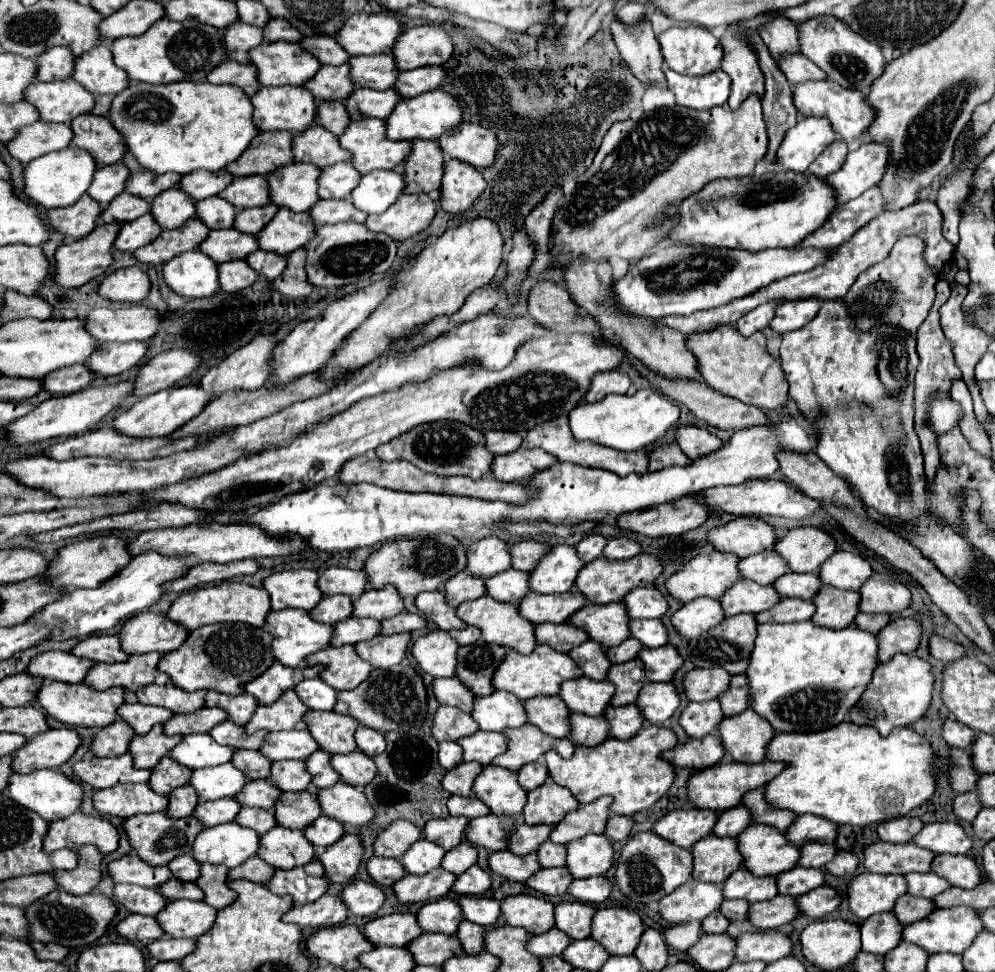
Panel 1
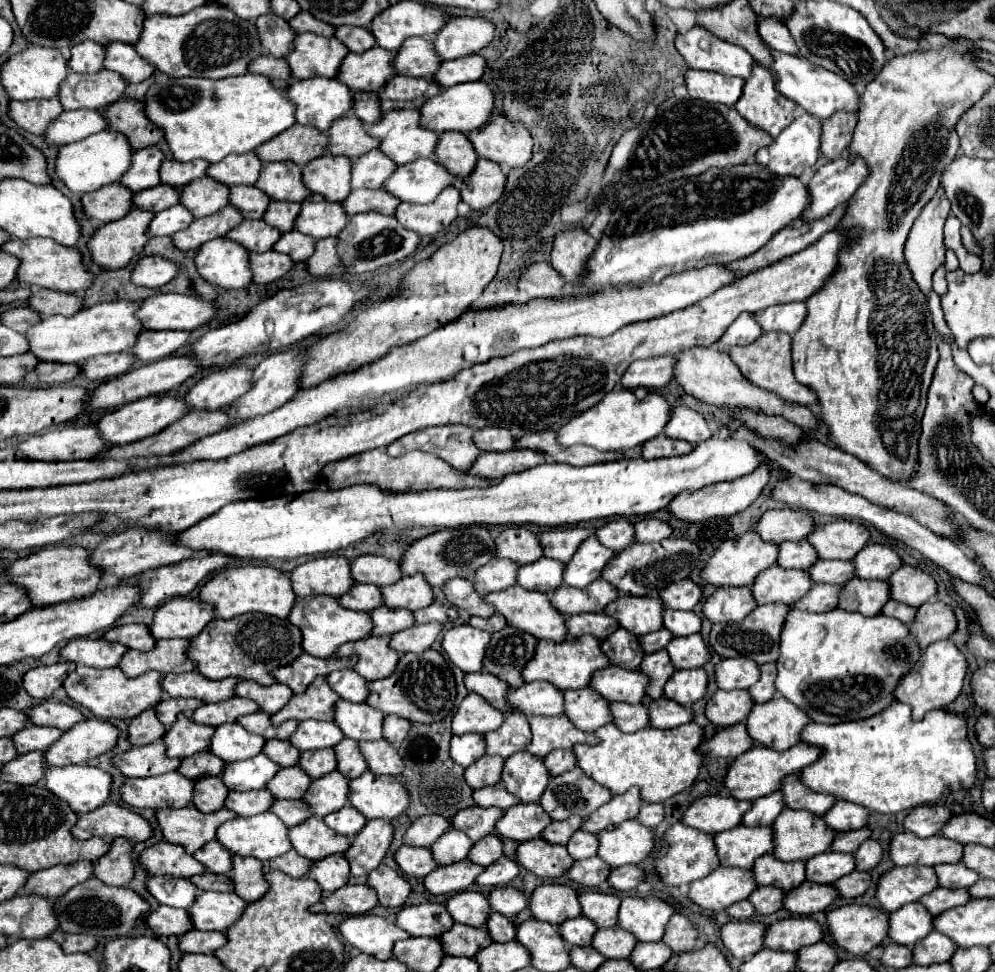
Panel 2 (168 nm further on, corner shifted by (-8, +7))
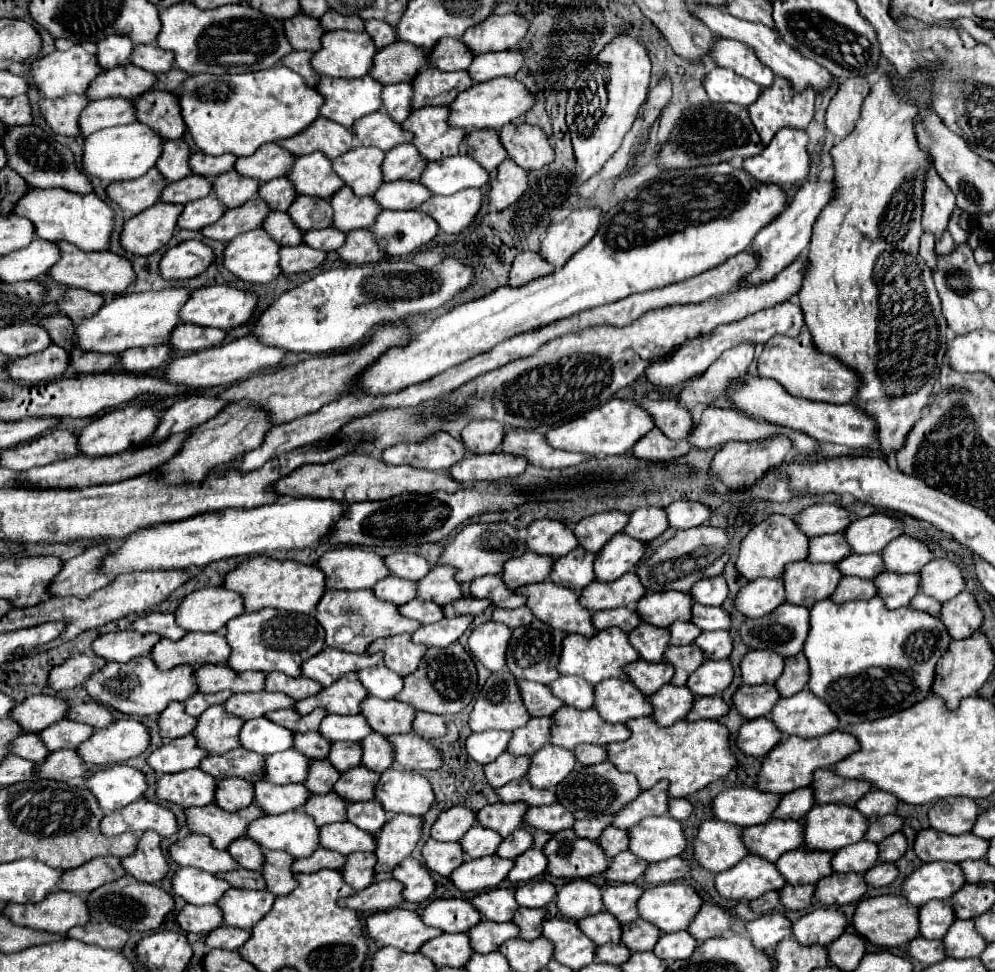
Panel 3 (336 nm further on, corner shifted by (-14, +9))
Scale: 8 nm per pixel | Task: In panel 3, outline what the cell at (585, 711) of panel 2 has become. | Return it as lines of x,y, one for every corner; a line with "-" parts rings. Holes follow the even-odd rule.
606,679
596,685
598,713
610,723
626,723
634,717
644,717
654,711
648,697
628,679

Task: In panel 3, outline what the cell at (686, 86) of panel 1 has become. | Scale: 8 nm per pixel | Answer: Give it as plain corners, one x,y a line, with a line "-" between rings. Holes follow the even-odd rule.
714,67
704,77
704,87
706,87
710,101
714,103
726,101
726,103
742,105
742,107
752,105
762,93
762,89
754,81
742,75
736,75
734,71
726,67

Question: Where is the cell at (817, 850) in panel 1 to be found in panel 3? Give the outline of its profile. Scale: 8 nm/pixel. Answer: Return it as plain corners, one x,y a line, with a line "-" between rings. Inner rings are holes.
886,815
886,817
878,817
870,821
870,829
866,833
866,839
880,843
882,839
886,839
888,835
900,831
904,825
904,817
900,815

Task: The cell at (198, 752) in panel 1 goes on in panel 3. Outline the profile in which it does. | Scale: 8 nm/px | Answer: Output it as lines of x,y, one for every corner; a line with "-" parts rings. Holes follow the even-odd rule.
258,717
244,723
240,731
240,743
244,749
256,751
260,755
272,755
292,747
294,731
276,725
266,717

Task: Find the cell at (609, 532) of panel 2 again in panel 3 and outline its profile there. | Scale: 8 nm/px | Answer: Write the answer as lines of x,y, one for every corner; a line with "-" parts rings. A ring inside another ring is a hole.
642,507
630,515
624,533
634,535
640,541
652,541
666,529
668,529
668,519
662,507

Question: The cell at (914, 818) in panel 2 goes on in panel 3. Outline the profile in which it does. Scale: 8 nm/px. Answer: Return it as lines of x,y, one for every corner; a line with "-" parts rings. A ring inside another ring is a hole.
946,797
936,801
928,817
934,831
950,835
971,833
978,817
978,805
970,797

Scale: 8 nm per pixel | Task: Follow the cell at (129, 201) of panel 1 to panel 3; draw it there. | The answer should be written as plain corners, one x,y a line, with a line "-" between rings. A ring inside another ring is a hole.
188,175
180,181
174,181
166,187
166,191
162,191
162,201
166,203
190,203
196,199
202,199
206,195
212,193
212,183
202,177
202,175

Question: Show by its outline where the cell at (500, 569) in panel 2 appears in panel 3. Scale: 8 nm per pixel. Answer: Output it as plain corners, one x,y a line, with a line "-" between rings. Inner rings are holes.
526,551
522,557
506,561
502,571
502,579
508,587
518,589
526,583
540,583
546,581
550,575
550,567
554,565
552,555
536,555
534,551

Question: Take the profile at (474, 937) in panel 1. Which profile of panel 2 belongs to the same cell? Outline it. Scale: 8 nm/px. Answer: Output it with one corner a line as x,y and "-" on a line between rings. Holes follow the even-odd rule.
492,913
486,921
486,929
492,937
494,943
506,943
506,941
512,941
514,935
516,935
516,927
510,923
508,917
500,915
500,913

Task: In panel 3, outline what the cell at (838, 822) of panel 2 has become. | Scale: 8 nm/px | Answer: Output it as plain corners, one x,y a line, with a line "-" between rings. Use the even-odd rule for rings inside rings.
870,791
866,793
858,803
856,803
856,809
866,815
868,819
878,819
882,815
888,815
888,813
894,813
898,807
898,799
894,799
894,795
886,793
886,791

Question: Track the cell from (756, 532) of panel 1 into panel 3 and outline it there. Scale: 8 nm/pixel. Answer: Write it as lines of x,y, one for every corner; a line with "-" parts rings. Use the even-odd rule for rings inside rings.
812,505
804,509
798,517
798,525
808,537
818,537
826,533
844,531
850,525
850,511
842,505

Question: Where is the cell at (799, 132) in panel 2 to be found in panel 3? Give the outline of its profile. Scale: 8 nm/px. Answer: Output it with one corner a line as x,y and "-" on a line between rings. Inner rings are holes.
784,127
774,135
770,145
766,145
760,155
746,159
742,169
762,183
788,185
804,181
810,169
806,143
806,131

